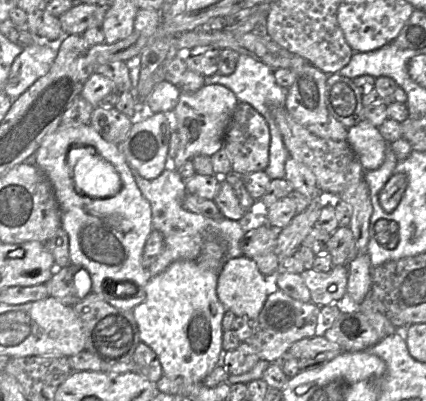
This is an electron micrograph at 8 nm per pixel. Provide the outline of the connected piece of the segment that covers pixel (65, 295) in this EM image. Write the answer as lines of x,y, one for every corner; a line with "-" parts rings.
55,263
51,268
52,277
45,283
49,296
70,306
83,299
87,292
78,291
74,284
77,272
77,267
73,264
59,267

